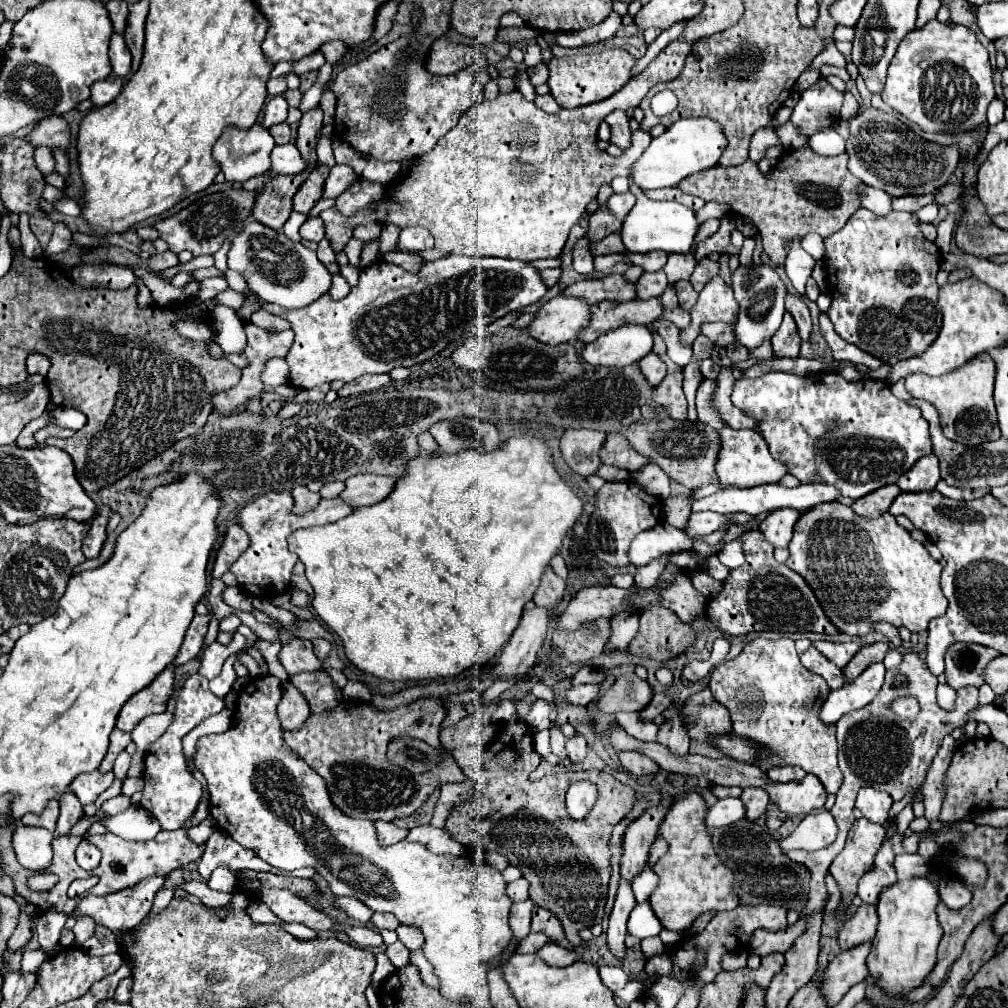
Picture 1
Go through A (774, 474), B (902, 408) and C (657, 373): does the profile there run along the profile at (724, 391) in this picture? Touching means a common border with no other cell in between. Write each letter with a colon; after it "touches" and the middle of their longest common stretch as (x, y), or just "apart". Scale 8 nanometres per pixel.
A: touches (740, 428)
B: touches (741, 409)
C: apart

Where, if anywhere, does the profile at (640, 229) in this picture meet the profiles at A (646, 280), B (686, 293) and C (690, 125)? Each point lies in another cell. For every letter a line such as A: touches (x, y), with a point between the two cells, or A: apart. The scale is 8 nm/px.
A: apart
B: apart
C: touches (636, 184)

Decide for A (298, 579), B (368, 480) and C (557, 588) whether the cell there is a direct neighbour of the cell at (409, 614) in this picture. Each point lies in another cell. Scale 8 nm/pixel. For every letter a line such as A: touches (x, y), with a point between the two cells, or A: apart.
A: touches (306, 577)
B: touches (381, 500)
C: touches (539, 582)

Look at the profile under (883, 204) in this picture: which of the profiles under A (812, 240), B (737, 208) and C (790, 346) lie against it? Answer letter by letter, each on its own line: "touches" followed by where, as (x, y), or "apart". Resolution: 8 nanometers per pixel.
A: apart
B: touches (858, 195)
C: apart

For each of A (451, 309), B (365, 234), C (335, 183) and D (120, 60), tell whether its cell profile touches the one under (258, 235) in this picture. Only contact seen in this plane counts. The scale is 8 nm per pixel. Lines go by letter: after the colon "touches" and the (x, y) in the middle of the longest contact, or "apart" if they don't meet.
A: touches (297, 308)
B: apart
C: apart
D: apart

